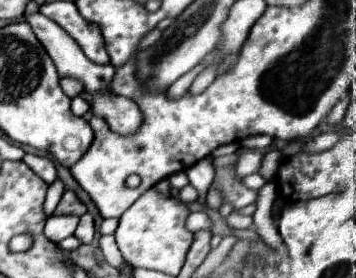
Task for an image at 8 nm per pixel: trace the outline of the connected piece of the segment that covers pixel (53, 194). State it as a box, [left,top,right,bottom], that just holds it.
[45,178,65,216]

